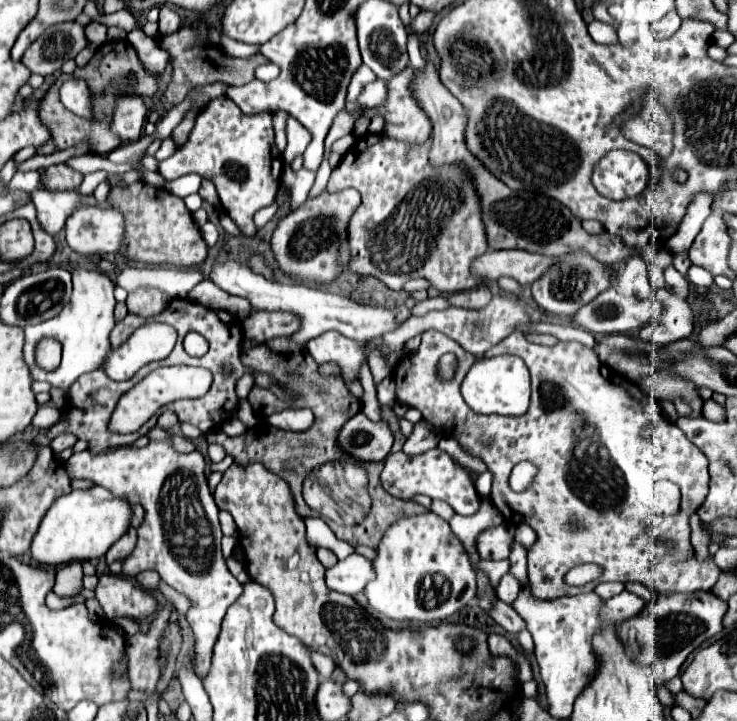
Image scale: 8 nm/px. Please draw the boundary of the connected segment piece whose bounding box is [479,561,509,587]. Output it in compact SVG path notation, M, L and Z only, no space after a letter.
M481 561L479 567L491 577L493 587L497 587L499 579L509 571L509 561Z

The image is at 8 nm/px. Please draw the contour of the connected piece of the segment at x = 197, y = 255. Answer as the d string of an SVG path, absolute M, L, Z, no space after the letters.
M139 181L113 187L109 199L113 199L115 209L125 215L127 233L121 253L127 259L141 263L171 263L177 267L197 267L205 261L207 245L181 197Z

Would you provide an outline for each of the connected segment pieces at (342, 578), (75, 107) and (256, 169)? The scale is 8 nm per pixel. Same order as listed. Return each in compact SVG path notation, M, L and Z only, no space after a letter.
M349 555L345 561L337 561L335 567L327 569L327 585L333 591L355 597L365 591L369 579L373 579L373 565L363 555Z
M65 81L61 87L61 103L73 111L75 115L89 117L91 115L91 97L85 81Z
M223 95L201 109L187 143L159 163L159 173L169 181L187 173L199 173L201 177L211 179L227 215L239 225L245 237L255 237L257 227L253 215L275 201L283 164L282 154L275 147L271 113L265 113L265 121L261 121L259 115L249 117Z

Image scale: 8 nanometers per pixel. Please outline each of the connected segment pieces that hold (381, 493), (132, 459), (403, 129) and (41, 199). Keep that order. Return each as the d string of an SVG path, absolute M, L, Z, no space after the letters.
M377 461L377 463L369 463L369 469L367 469L369 493L373 499L369 517L361 525L353 525L353 527L339 527L339 525L327 521L329 527L333 529L333 533L337 535L337 539L347 541L353 547L367 545L367 547L375 549L381 535L385 535L385 531L393 523L397 523L397 519L403 519L405 515L421 515L423 513L423 505L397 499L381 487L381 483L379 483L381 467L383 467L383 461Z
M161 439L161 441L149 441L145 447L135 447L135 445L123 445L117 449L105 449L101 453L93 451L81 451L73 453L69 461L65 463L67 475L71 479L89 479L95 485L101 485L117 497L127 497L129 501L137 501L145 509L145 521L137 531L137 545L135 549L123 559L123 569L121 575L127 579L133 579L137 573L145 569L153 569L161 575L161 579L171 585L175 591L181 591L187 599L195 603L195 607L187 613L187 621L193 629L195 635L195 673L199 675L201 681L209 675L211 669L211 657L213 657L213 647L217 643L217 635L221 631L221 621L231 607L231 603L237 601L241 595L241 585L239 581L229 573L225 559L221 555L221 527L217 519L217 505L215 499L207 487L207 461L199 451L193 453L179 453L173 449L171 439Z
M409 65L405 71L401 71L387 83L389 87L387 103L383 107L365 111L365 117L373 117L381 113L387 121L383 129L385 135L403 141L421 143L431 135L433 125L431 119L427 119L427 115L423 113L423 107L415 101L413 87L411 87L413 79L415 79L415 69Z
M35 191L33 205L37 209L37 221L41 229L49 235L61 231L61 223L71 215L77 203L97 205L93 195L81 197L77 191Z

